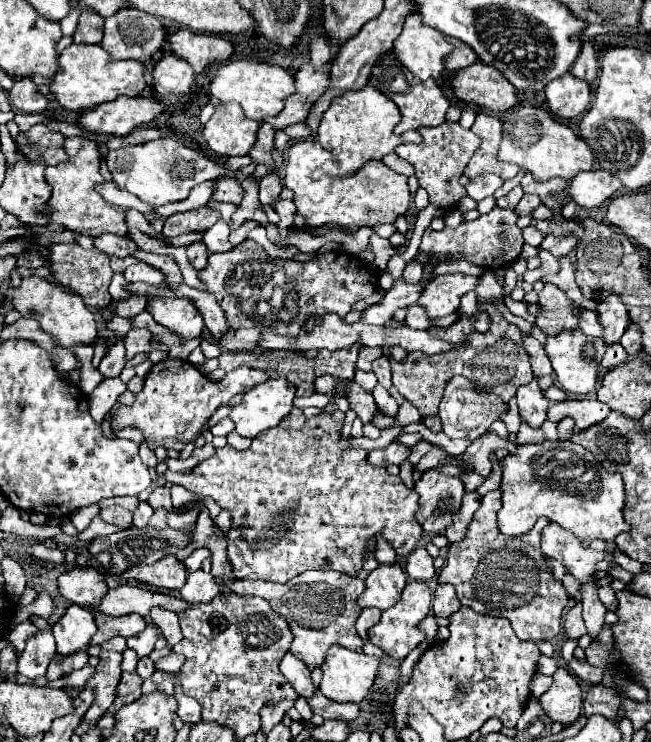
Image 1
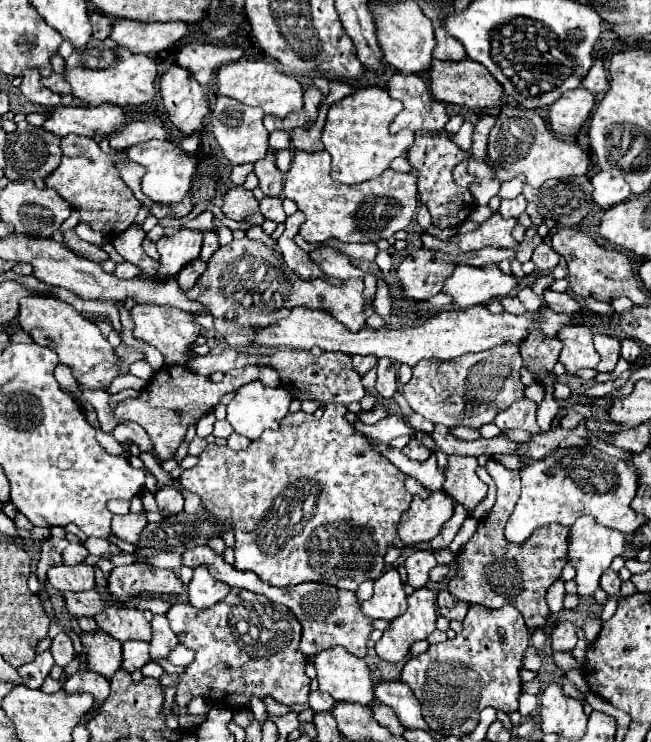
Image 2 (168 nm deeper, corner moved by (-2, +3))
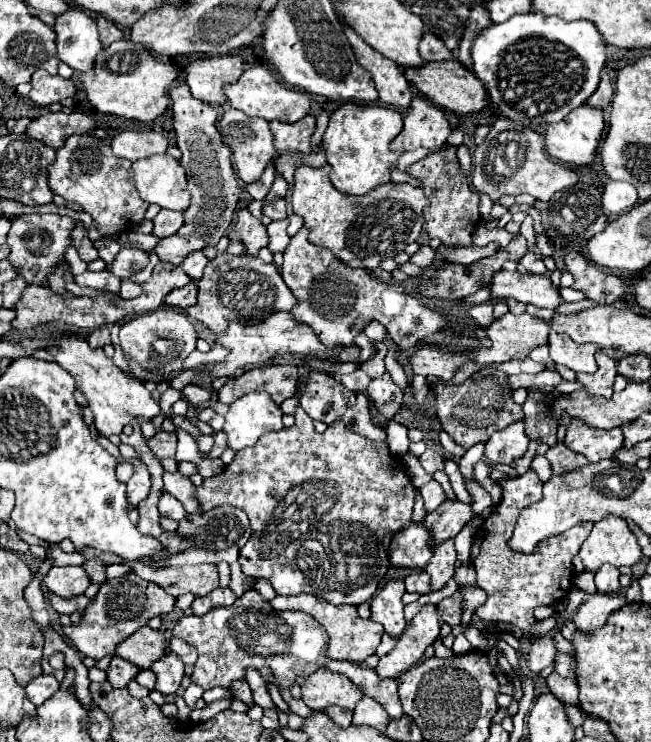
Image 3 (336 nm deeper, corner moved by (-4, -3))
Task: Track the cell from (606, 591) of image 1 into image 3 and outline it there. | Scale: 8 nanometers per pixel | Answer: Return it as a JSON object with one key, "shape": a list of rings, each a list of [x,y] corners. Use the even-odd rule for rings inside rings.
{"shape":[[[601,565],[601,569],[595,573],[595,585],[599,593],[605,593],[605,595],[619,593],[621,591],[619,569],[615,569],[613,565]]]}

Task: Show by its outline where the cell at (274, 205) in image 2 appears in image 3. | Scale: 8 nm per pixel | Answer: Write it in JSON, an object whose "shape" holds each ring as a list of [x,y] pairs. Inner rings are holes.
{"shape":[[[279,219],[279,221],[271,221],[267,225],[267,233],[269,233],[269,249],[275,251],[285,251],[287,243],[289,243],[289,235],[287,235],[287,219]]]}

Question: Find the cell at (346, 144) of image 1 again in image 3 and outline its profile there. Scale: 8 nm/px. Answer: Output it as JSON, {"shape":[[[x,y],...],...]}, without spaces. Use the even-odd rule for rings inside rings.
{"shape":[[[343,103],[333,115],[323,135],[323,147],[327,153],[327,163],[331,169],[331,183],[341,193],[365,195],[379,183],[391,179],[391,167],[397,165],[399,153],[389,149],[389,143],[401,131],[401,113],[379,105],[359,105]]]}

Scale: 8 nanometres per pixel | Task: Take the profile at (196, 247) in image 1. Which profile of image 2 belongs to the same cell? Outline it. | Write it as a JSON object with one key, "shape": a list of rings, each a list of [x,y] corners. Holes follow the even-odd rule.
{"shape":[[[201,259],[189,263],[189,267],[183,267],[183,269],[179,271],[179,275],[177,275],[177,285],[181,285],[183,291],[187,293],[187,291],[195,285],[195,281],[201,277],[201,273],[203,273],[205,269],[207,269],[207,265],[205,265]]]}

